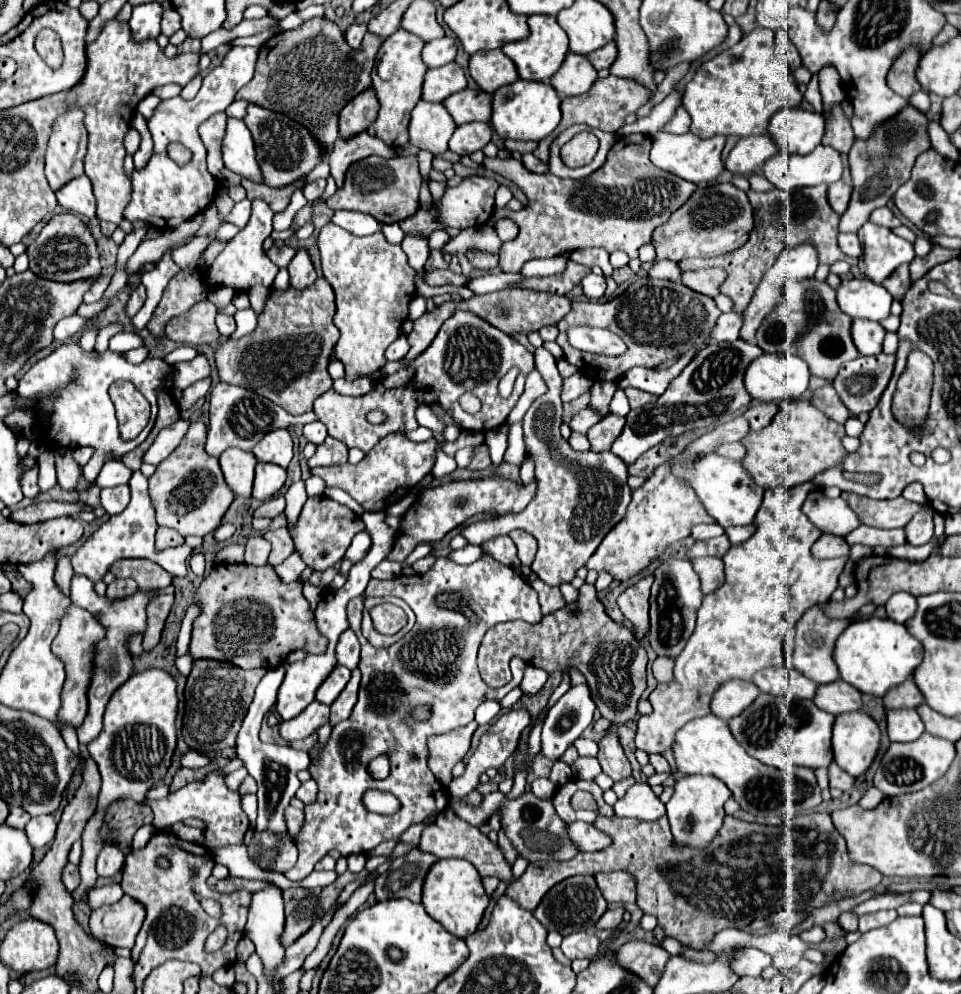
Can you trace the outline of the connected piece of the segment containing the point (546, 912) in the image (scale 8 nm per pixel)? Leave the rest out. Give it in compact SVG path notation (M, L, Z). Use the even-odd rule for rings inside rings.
M572 876L558 882L552 890L548 890L534 910L534 916L546 930L558 930L560 934L570 934L578 930L592 930L594 922L604 914L606 900L594 880L594 876Z

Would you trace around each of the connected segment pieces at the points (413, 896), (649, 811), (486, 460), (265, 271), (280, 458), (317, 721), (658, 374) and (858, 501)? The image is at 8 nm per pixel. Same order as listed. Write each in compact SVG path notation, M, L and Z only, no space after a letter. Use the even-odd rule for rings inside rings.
M414 848L410 854L394 860L386 874L380 874L374 884L374 894L378 902L392 898L408 898L412 902L420 902L422 898L422 882L430 864L438 858L420 852Z
M634 784L612 808L614 816L632 816L642 820L656 820L666 814L664 804L654 796L648 784Z
M478 446L474 450L474 458L472 462L468 464L470 470L482 470L482 468L488 468L492 462L490 462L490 454L488 454L488 448L486 446Z
M256 199L252 202L250 222L222 250L222 270L220 272L214 272L214 268L208 270L206 282L210 286L216 286L216 284L232 286L232 288L238 288L244 292L248 292L256 284L264 284L266 288L272 286L272 282L278 274L278 266L274 266L270 262L270 258L266 256L266 252L262 250L262 242L272 234L272 216L274 216L274 212L270 210L270 206L265 201Z
M288 430L268 432L254 448L252 454L260 462L272 462L286 468L292 460L292 436Z
M312 702L310 706L306 706L296 718L282 722L280 724L280 738L286 742L294 742L294 740L304 740L308 738L318 726L326 724L330 716L330 708L326 704L320 702Z
M690 348L684 356L680 356L670 368L634 368L634 370L628 370L624 374L624 378L618 382L620 388L628 388L628 386L634 386L634 388L640 388L640 390L646 390L654 396L662 396L666 392L666 388L670 386L670 382L684 370L684 366L694 358L698 350L696 348Z
M844 494L848 506L856 512L858 520L872 528L904 528L922 504L910 502L902 496L894 500L872 500L858 494Z

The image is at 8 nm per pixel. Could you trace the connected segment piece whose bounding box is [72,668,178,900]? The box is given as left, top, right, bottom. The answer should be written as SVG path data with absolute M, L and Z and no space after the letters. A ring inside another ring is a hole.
M148 668L130 676L110 698L104 714L104 728L96 740L88 744L90 756L96 760L100 774L102 774L102 790L98 796L98 808L94 816L88 820L84 834L82 834L82 862L80 862L80 876L82 884L72 896L80 900L86 890L90 890L96 882L96 858L104 846L100 838L102 818L110 806L110 802L130 796L138 804L144 802L146 790L160 784L174 748L176 748L176 712L178 712L178 698L176 698L176 682L174 678L156 668Z

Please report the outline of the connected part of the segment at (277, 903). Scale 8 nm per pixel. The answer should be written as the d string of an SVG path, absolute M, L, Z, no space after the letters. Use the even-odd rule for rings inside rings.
M270 886L266 890L254 892L246 922L246 936L254 942L266 972L274 972L274 968L284 958L284 948L282 944L278 944L282 926L284 926L282 890Z

